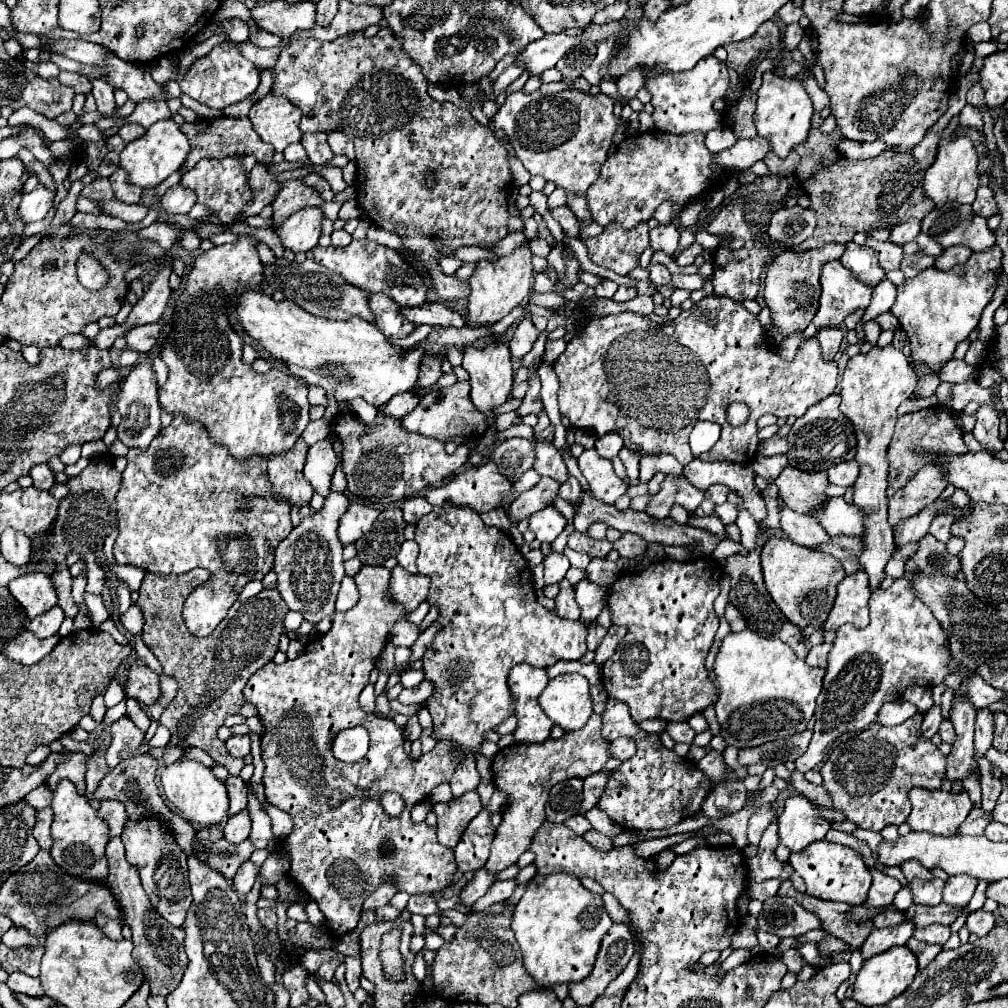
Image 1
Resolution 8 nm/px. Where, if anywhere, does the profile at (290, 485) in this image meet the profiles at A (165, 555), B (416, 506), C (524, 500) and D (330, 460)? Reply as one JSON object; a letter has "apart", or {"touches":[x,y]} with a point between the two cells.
{"A":{"touches":[271,487]},"B":"apart","C":"apart","D":{"touches":[303,473]}}

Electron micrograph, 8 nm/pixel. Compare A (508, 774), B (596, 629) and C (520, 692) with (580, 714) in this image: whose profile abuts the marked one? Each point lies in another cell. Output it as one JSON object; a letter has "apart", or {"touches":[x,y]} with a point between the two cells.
{"A":{"touches":[581,727]},"B":"apart","C":{"touches":[541,707]}}

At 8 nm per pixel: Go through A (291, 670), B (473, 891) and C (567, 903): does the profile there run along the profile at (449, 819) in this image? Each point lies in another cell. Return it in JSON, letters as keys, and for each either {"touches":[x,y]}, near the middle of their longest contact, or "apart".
{"A":{"touches":[461,835]},"B":"apart","C":"apart"}

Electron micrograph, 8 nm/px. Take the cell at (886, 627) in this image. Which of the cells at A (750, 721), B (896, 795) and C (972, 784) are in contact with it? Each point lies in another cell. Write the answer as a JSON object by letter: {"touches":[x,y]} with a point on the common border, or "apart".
{"A":{"touches":[819,692]},"B":{"touches":[866,728]},"C":"apart"}

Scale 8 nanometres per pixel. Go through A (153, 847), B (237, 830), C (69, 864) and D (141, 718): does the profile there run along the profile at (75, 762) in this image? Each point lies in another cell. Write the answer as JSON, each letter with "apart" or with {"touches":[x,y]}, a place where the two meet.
{"A":"apart","B":"apart","C":{"touches":[72,785]},"D":"apart"}

